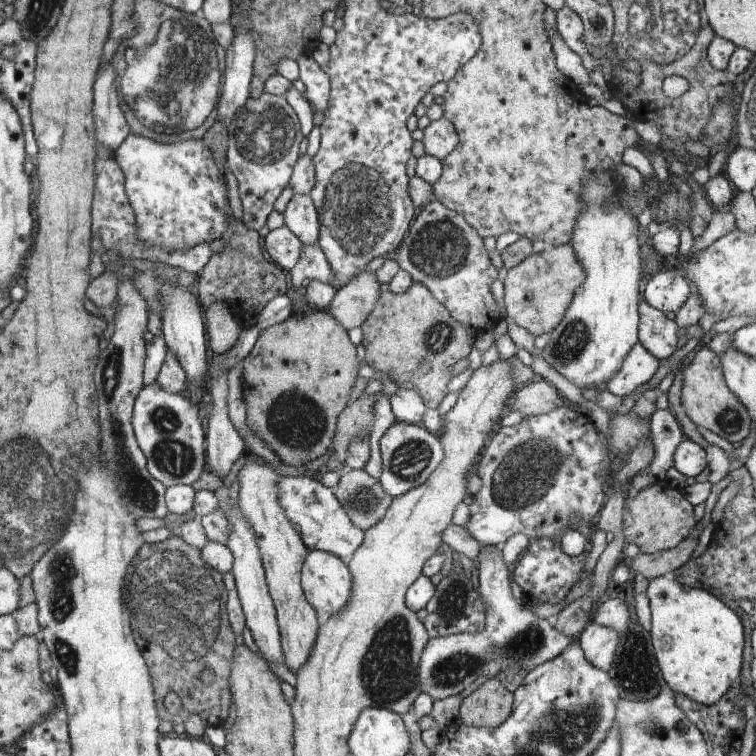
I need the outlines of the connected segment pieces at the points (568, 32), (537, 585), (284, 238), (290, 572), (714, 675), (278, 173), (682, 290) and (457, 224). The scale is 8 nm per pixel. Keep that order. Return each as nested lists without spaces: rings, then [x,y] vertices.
[[[564,6],[556,14],[557,32],[561,40],[581,57],[583,66],[590,72],[598,67],[597,60],[588,53],[588,48],[583,42],[583,23],[580,16],[573,12],[568,6]]]
[[[530,539],[526,553],[520,558],[515,570],[515,583],[522,587],[522,591],[536,597],[544,603],[556,605],[568,594],[568,590],[580,580],[582,570],[586,564],[586,556],[572,557],[562,551],[560,539]]]
[[[286,226],[270,231],[264,240],[264,248],[273,262],[290,272],[298,265],[303,246]]]
[[[250,461],[240,470],[238,480],[240,481],[239,508],[244,513],[254,535],[257,536],[269,594],[276,606],[284,663],[290,671],[298,672],[309,661],[313,647],[317,643],[317,635],[320,633],[316,620],[318,616],[304,597],[301,588],[301,569],[311,550],[306,548],[300,532],[290,522],[284,507],[280,504],[280,492],[278,492],[280,483],[276,483],[278,480],[276,472]]]
[[[657,577],[650,580],[646,596],[651,613],[651,642],[661,672],[664,672],[665,683],[675,694],[684,694],[693,702],[706,707],[716,705],[726,694],[726,688],[730,688],[732,682],[740,676],[744,652],[744,630],[740,618],[724,602],[712,596],[712,592],[689,587],[676,579]]]
[[[263,93],[258,99],[250,96],[247,104],[236,112],[227,126],[227,163],[238,181],[242,204],[241,222],[248,229],[259,231],[268,225],[274,202],[286,188],[292,168],[297,164],[302,134],[301,122],[296,116],[284,97]]]
[[[676,267],[664,268],[644,288],[643,297],[657,310],[676,312],[688,301],[690,284],[676,272]]]
[[[432,200],[414,220],[409,236],[396,251],[394,262],[410,274],[414,283],[428,287],[453,318],[468,328],[470,338],[475,339],[483,331],[493,331],[502,319],[490,290],[499,270],[492,265],[488,253],[483,239],[460,214]]]

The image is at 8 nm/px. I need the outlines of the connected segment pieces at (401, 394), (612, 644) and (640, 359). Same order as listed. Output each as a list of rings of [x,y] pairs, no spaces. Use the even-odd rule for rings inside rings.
[[[406,388],[392,395],[389,402],[392,413],[399,422],[422,424],[424,414],[428,410],[424,397]]]
[[[590,622],[587,628],[579,635],[580,643],[586,659],[602,671],[608,673],[610,664],[614,662],[614,652],[618,647],[618,632],[609,627]]]
[[[639,343],[625,359],[621,370],[606,384],[606,389],[615,396],[628,396],[633,390],[646,383],[652,383],[660,362]]]

